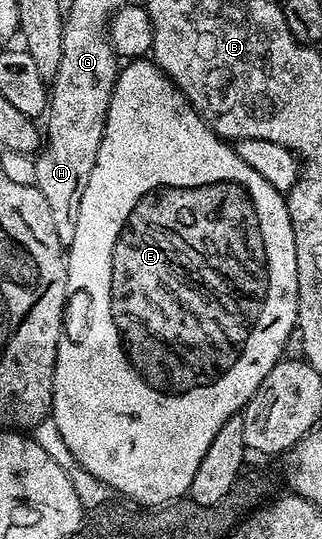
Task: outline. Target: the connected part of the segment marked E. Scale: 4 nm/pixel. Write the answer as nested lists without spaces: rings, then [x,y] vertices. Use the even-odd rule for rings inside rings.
[[[136,58],[119,69],[116,85],[113,88],[113,96],[109,102],[108,117],[105,118],[104,136],[101,138],[101,144],[98,146],[98,158],[94,170],[90,170],[90,182],[86,182],[86,190],[82,194],[82,202],[78,206],[78,226],[74,230],[72,243],[67,245],[66,259],[68,262],[68,283],[73,289],[81,288],[88,295],[88,325],[84,328],[84,337],[75,344],[68,338],[61,339],[56,355],[56,369],[54,370],[54,390],[52,391],[52,403],[60,408],[58,421],[61,430],[63,442],[69,447],[70,453],[73,454],[77,463],[86,471],[93,475],[111,490],[113,493],[121,492],[128,500],[133,500],[136,506],[163,506],[173,503],[181,498],[188,496],[190,482],[194,482],[194,474],[198,474],[198,465],[202,463],[202,458],[206,450],[210,450],[210,442],[214,442],[214,434],[222,430],[222,426],[231,416],[237,415],[247,404],[250,398],[262,386],[262,378],[274,370],[274,366],[285,355],[288,347],[288,340],[294,333],[296,326],[296,307],[298,306],[298,262],[294,254],[294,230],[290,226],[290,214],[285,197],[270,182],[242,158],[238,158],[235,147],[226,143],[221,137],[217,136],[211,128],[208,127],[205,120],[199,116],[192,107],[189,106],[188,100],[181,92],[176,91],[176,83],[170,77],[164,75],[155,63],[148,58]]]

